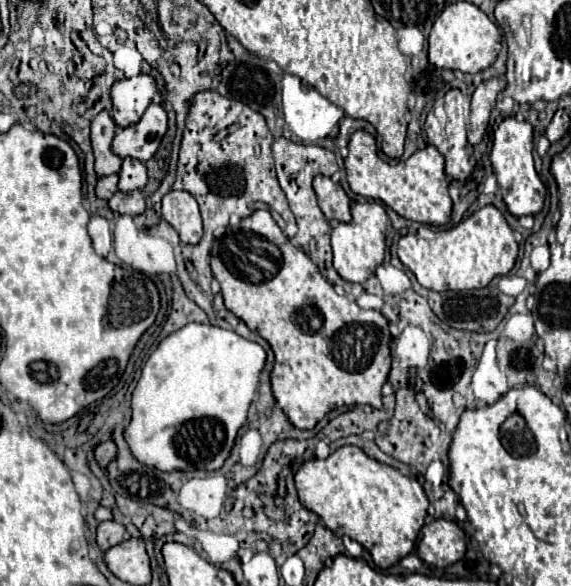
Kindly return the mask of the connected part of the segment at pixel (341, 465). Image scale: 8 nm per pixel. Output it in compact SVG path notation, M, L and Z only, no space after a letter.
M341 446L333 454L329 454L325 460L307 460L295 474L297 494L301 504L315 512L325 526L335 532L337 536L347 534L351 540L357 540L363 548L367 548L373 556L373 562L379 568L389 568L397 564L403 556L411 554L417 542L417 534L421 526L425 524L429 500L423 492L423 486L415 478L403 476L399 470L381 464L373 458L369 458L361 448L357 446Z

